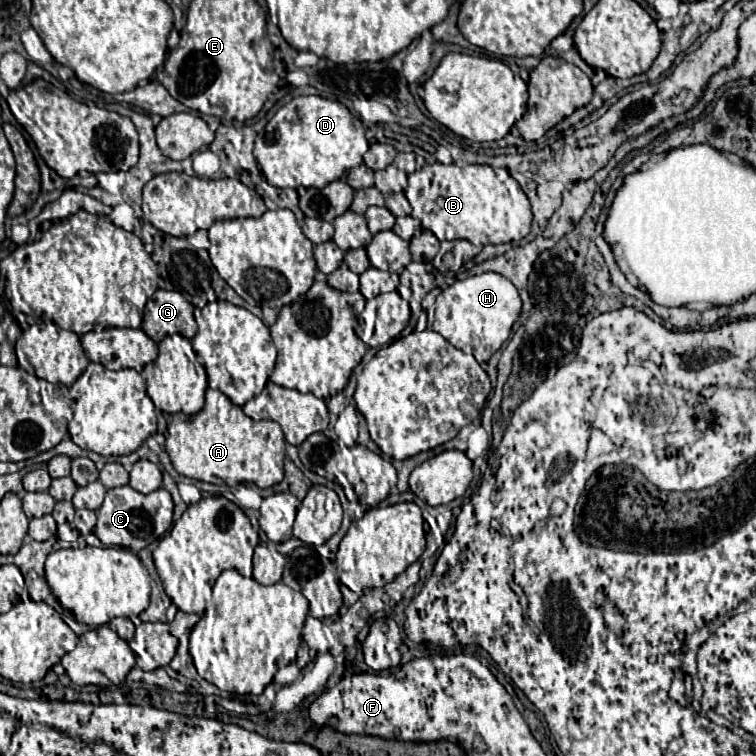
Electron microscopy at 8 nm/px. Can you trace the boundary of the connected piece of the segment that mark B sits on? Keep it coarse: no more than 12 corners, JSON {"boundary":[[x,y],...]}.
{"boundary":[[425,164],[413,216],[439,240],[519,242],[531,204],[507,170]]}

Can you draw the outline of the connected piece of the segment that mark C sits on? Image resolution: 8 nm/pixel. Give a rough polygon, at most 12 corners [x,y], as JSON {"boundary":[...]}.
{"boundary":[[163,488],[107,490],[95,534],[133,552],[173,522]]}

